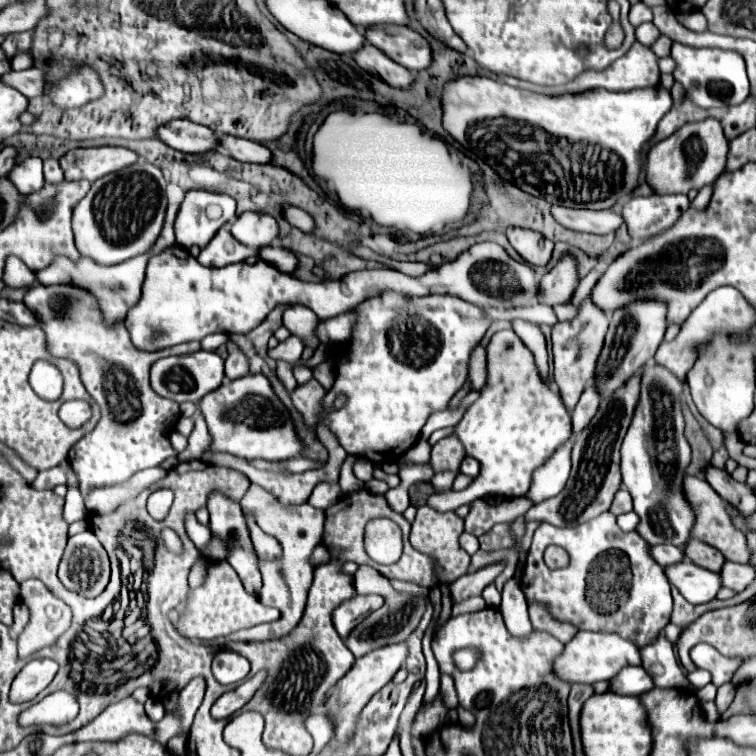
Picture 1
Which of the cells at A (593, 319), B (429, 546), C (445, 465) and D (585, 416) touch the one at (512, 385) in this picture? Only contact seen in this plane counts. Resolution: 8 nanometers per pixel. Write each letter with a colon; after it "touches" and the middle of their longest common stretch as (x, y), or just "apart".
A: touches (563, 404)
B: touches (438, 509)
C: touches (460, 442)
D: touches (571, 424)

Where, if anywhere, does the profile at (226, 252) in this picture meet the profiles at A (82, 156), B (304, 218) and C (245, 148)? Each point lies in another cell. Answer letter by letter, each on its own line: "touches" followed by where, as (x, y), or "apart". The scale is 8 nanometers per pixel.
A: apart
B: apart
C: apart

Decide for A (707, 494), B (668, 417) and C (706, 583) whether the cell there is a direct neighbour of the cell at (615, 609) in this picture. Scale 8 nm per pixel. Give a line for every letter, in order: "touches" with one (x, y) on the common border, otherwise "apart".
A: apart
B: touches (643, 539)
C: touches (667, 577)

